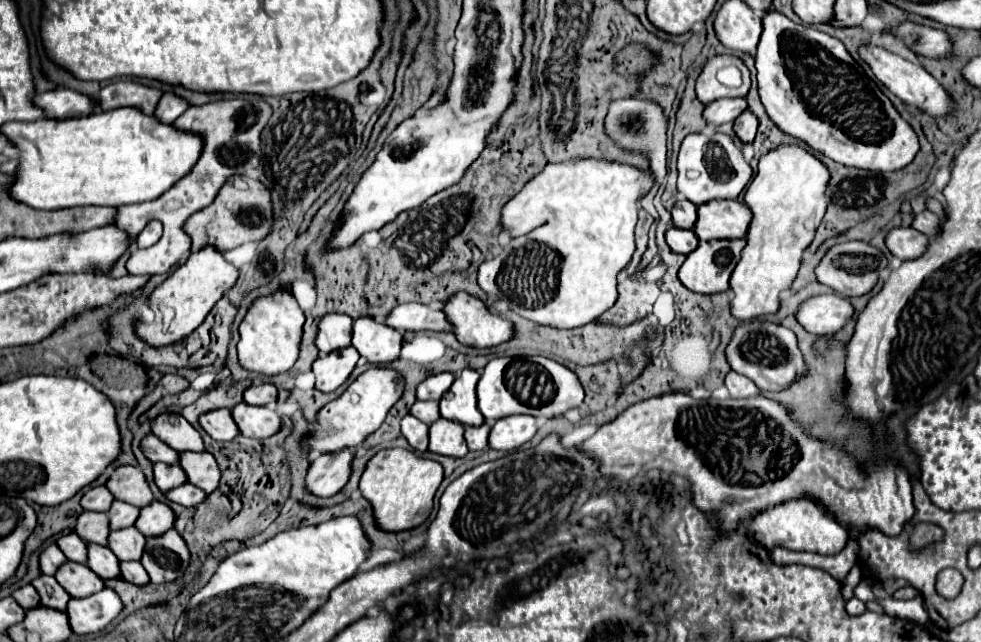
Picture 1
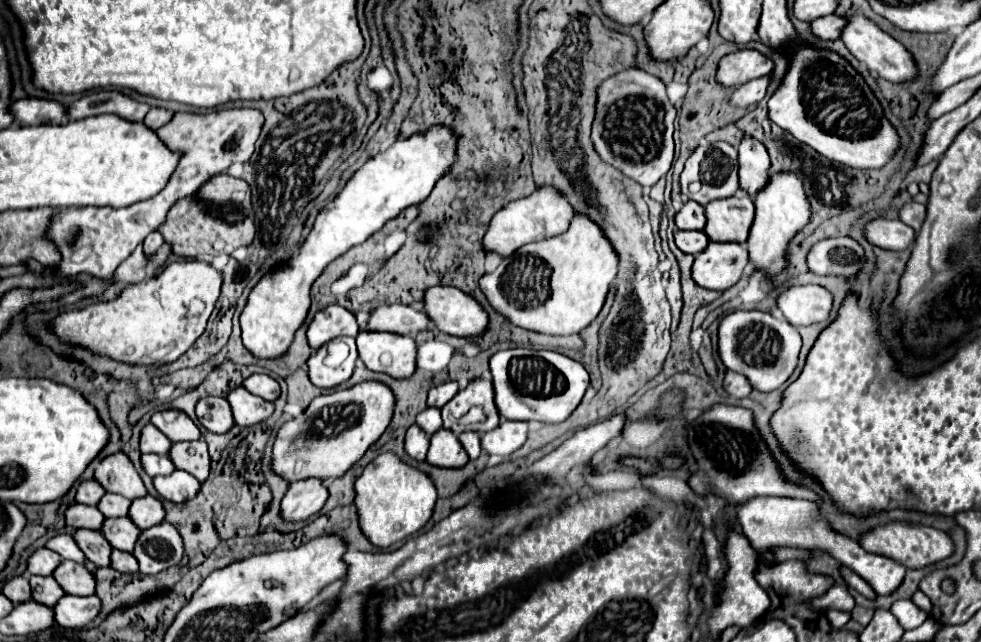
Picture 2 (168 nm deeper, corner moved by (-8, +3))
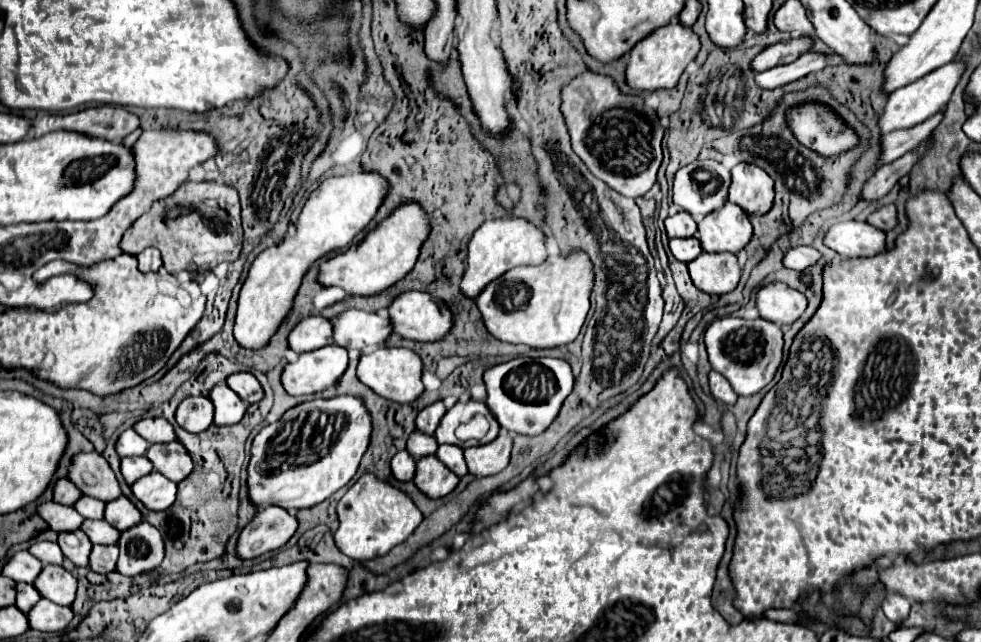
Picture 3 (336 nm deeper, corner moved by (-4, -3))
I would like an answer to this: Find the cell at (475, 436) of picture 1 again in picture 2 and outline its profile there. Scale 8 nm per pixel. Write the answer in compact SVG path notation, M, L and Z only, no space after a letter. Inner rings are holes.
M462 432L458 436L458 440L464 446L464 450L468 452L470 460L476 460L480 456L480 434L478 432Z

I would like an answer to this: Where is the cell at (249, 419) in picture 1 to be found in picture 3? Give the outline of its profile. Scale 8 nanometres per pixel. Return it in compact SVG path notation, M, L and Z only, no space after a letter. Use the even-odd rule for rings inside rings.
M224 382L216 384L208 392L208 398L214 404L214 424L216 426L240 422L240 418L244 416L244 410L248 408L248 402L236 398L236 394L232 394L232 390Z

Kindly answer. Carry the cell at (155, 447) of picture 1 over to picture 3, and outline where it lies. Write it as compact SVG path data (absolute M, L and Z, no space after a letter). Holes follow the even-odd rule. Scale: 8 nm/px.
M128 428L118 436L116 452L118 456L144 456L148 446L150 442L144 442L144 438L140 438L132 428Z

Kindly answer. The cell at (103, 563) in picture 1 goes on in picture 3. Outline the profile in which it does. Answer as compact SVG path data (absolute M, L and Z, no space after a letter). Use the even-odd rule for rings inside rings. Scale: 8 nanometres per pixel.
M82 530L60 532L60 534L58 534L58 546L62 548L64 558L72 560L76 566L86 566L88 554L90 554L90 550L92 550L92 544L88 542L88 536L86 536ZM68 536L74 536L74 540L70 540L70 544L66 542Z

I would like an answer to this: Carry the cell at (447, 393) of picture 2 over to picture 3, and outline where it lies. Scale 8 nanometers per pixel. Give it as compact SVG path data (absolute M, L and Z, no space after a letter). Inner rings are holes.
M434 402L434 404L426 406L416 418L416 430L422 434L428 434L428 436L434 436L444 412L446 412L446 408L442 402Z

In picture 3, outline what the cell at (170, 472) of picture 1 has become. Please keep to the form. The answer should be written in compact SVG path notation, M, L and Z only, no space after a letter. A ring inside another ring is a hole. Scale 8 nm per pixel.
M132 456L120 460L120 472L126 480L126 484L136 482L136 478L142 478L144 474L152 472L152 464L146 460L146 456Z

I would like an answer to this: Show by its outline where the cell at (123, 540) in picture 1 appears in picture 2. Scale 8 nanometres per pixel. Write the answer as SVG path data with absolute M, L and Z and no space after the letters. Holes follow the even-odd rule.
M106 518L102 534L112 544L112 548L122 552L132 552L138 542L140 528L130 518L116 518L116 520Z

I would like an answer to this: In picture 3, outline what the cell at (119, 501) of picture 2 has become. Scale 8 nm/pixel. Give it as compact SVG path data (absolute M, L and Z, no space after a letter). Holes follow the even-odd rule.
M80 496L76 502L74 502L74 510L84 516L84 518L92 518L92 520L102 520L104 518L104 502L92 498L92 496Z

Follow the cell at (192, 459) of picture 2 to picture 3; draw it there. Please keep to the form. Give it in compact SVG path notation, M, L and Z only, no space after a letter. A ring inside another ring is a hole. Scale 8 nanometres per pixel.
M180 442L150 444L146 458L152 462L156 472L172 482L180 482L192 472L192 458L184 450L184 446L180 446Z

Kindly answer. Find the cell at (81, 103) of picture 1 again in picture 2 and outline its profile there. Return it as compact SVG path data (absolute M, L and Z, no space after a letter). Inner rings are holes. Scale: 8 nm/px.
M24 98L12 104L12 112L16 112L18 124L60 124L66 120L68 108L56 100L44 98Z

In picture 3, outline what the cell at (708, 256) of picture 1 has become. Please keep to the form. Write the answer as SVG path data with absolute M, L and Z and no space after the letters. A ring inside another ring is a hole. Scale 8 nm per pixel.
M702 252L700 258L688 264L688 270L696 288L706 294L728 294L738 286L740 280L738 258L730 252Z

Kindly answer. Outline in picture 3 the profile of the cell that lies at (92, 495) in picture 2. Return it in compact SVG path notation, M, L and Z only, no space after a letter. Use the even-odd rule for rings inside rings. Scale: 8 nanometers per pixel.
M58 478L54 484L54 502L72 506L72 502L76 502L76 498L80 498L80 490L76 490L76 486L72 486L72 482L68 482L68 478Z

